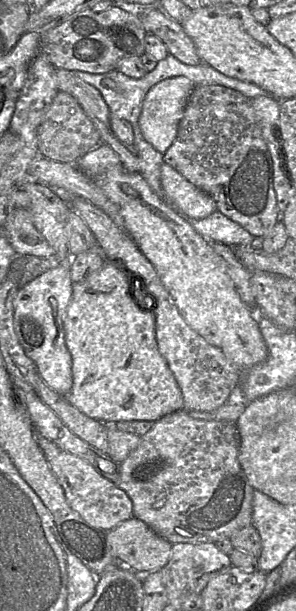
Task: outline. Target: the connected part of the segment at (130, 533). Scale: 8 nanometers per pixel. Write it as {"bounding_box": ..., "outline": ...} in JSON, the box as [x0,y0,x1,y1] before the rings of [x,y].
{"bounding_box":[106,516,172,571],"outline":[[[134,516],[106,532],[106,539],[116,561],[132,571],[158,571],[170,559],[172,543]]]}

